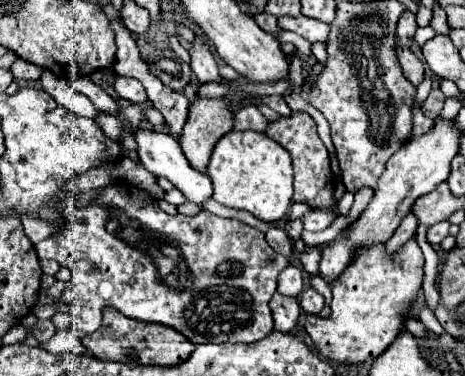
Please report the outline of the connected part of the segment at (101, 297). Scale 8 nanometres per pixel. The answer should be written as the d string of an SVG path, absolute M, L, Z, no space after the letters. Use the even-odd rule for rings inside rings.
M113 182L109 186L105 186L105 190L99 194L97 202L89 208L71 208L69 212L69 224L67 230L63 234L53 234L49 238L45 238L43 242L35 244L35 250L39 254L39 258L45 260L55 260L59 262L59 266L67 266L71 270L71 282L69 286L77 292L75 302L71 304L71 324L77 328L79 336L91 334L101 326L101 308L105 306L113 306L119 312L127 314L129 318L135 320L145 320L145 322L159 322L159 324L167 324L175 330L179 330L183 336L187 336L193 344L205 344L205 342L257 342L261 338L265 338L267 334L271 334L273 330L273 314L269 308L269 300L273 298L275 290L277 290L277 276L281 274L281 270L285 270L291 262L287 256L275 252L267 242L265 242L265 234L249 224L243 224L239 220L233 218L221 218L215 216L207 210L201 210L195 216L185 216L185 214L167 214L157 206L157 200L153 200L147 192L137 190L135 186L127 186L125 182Z

